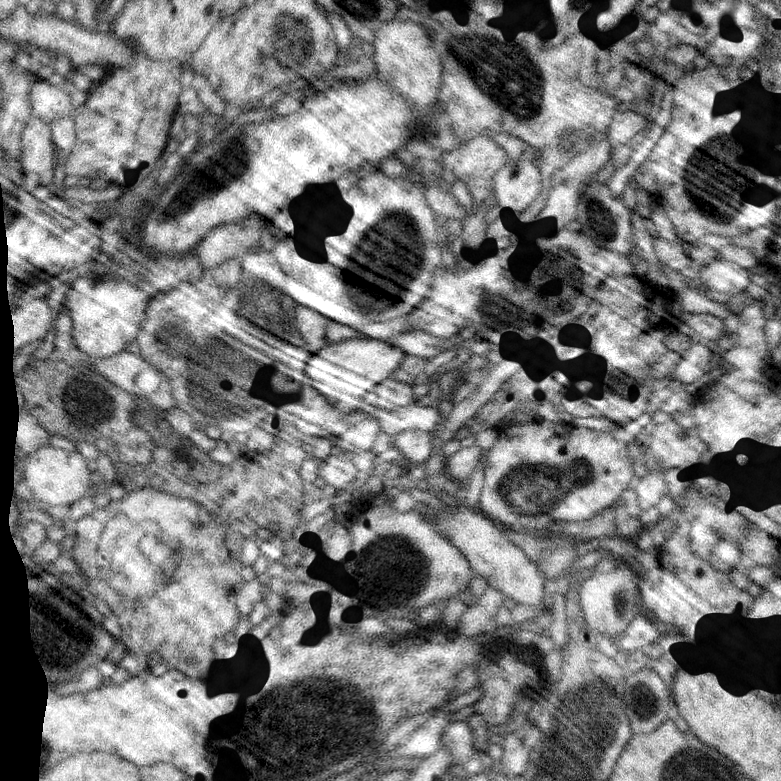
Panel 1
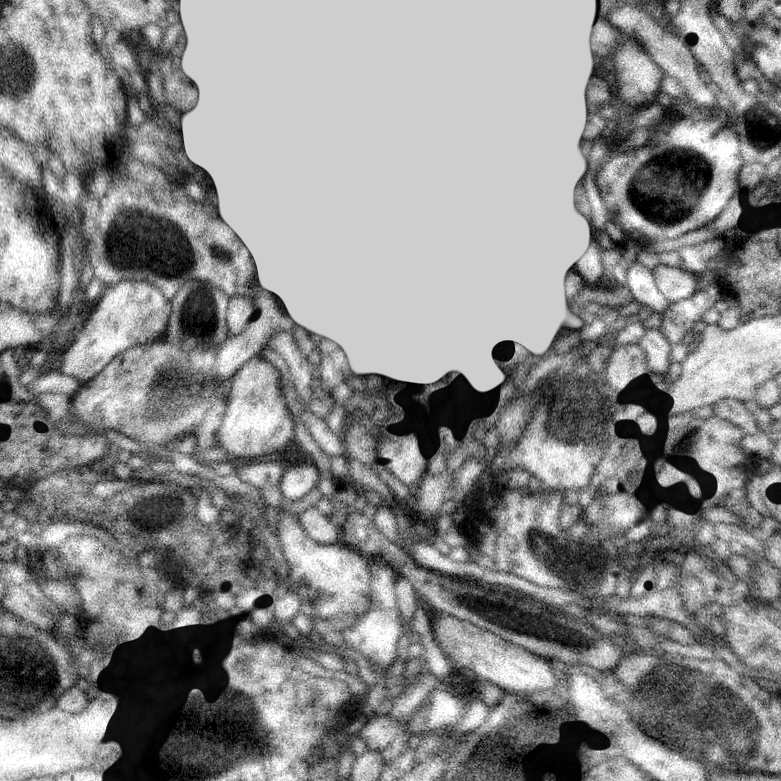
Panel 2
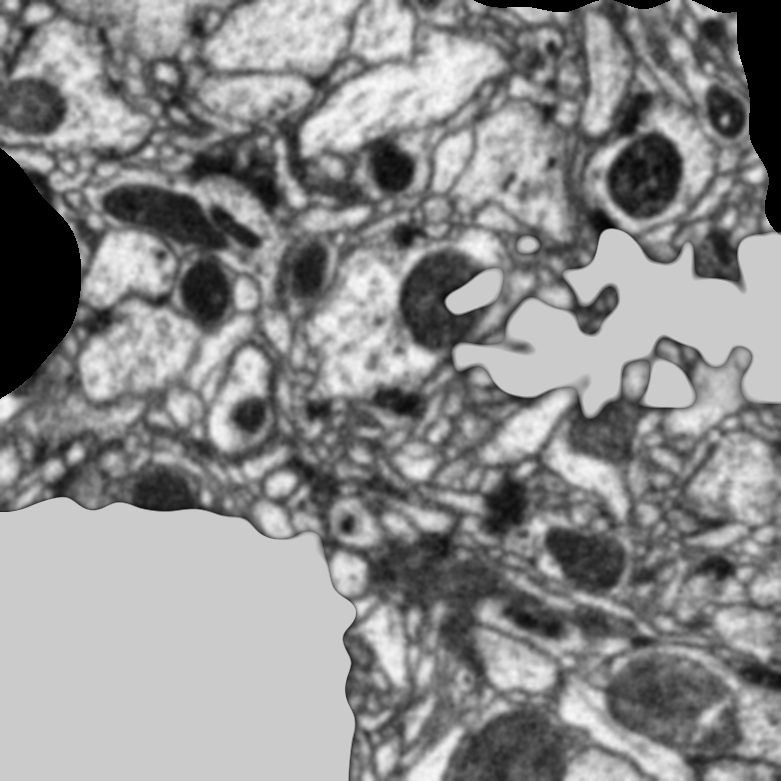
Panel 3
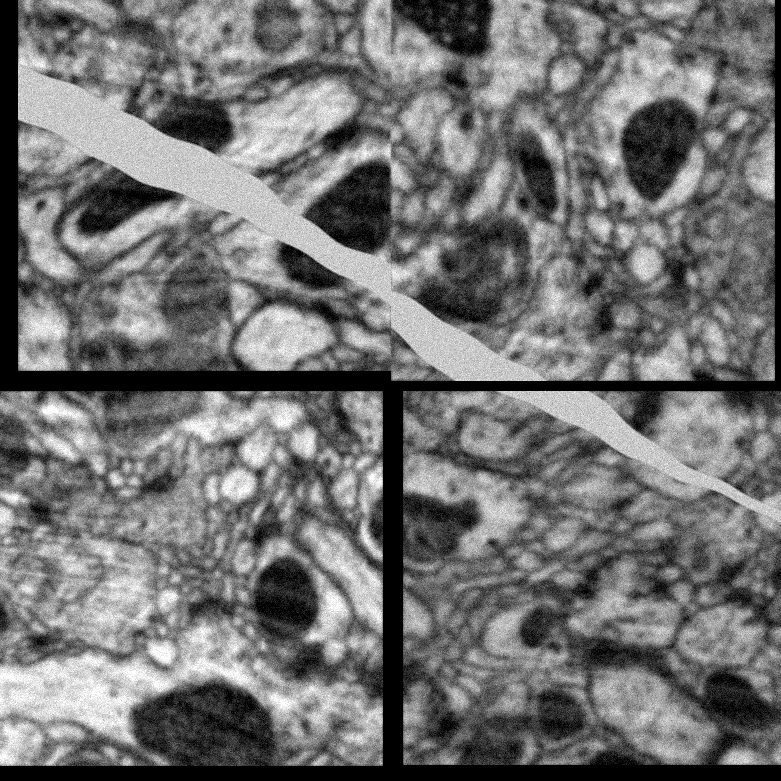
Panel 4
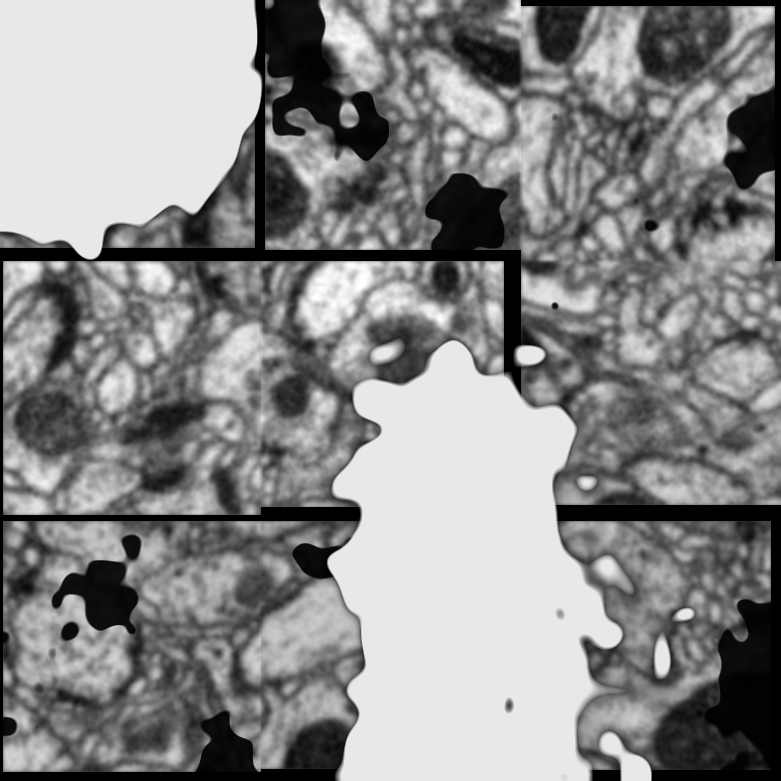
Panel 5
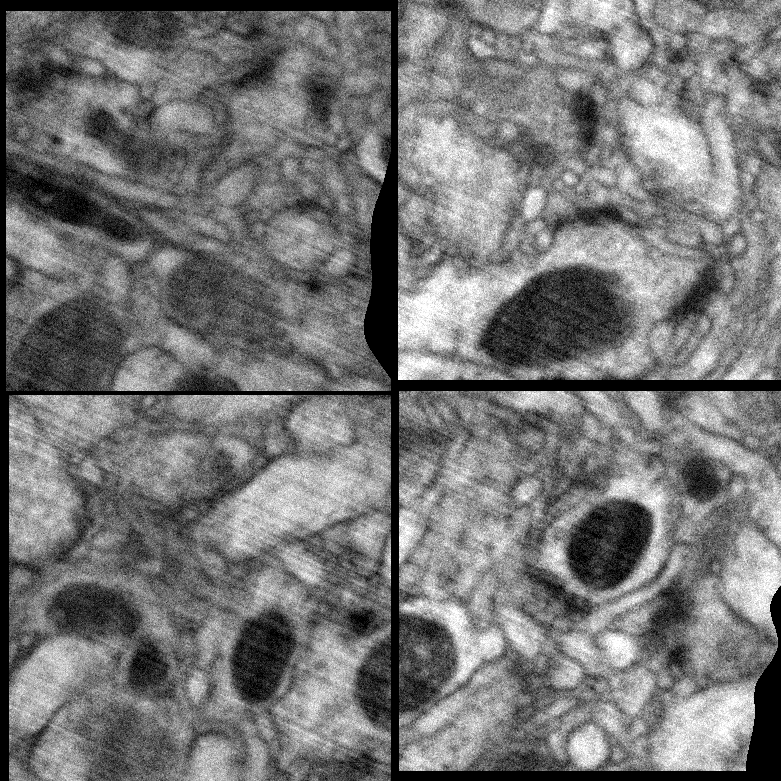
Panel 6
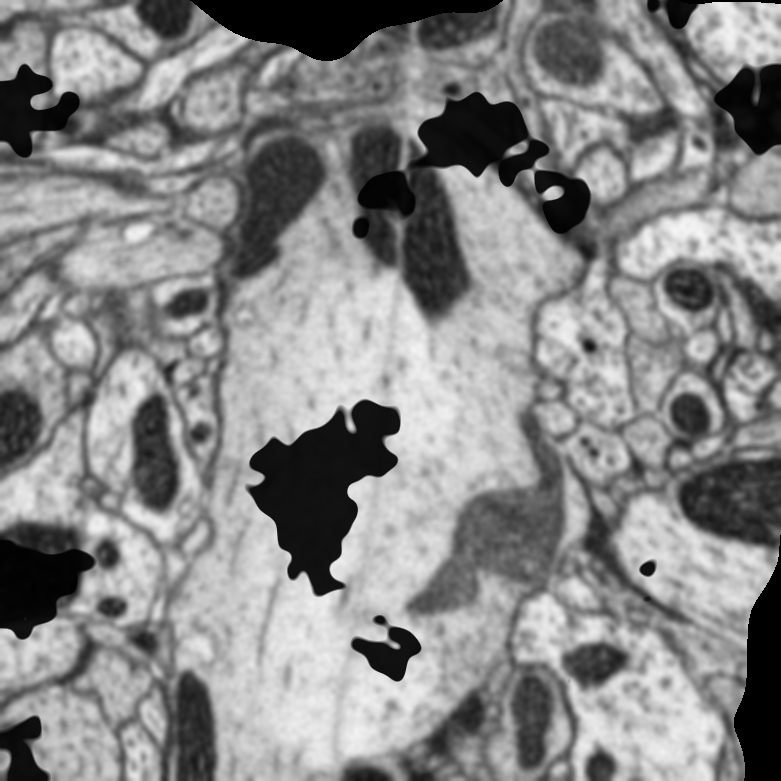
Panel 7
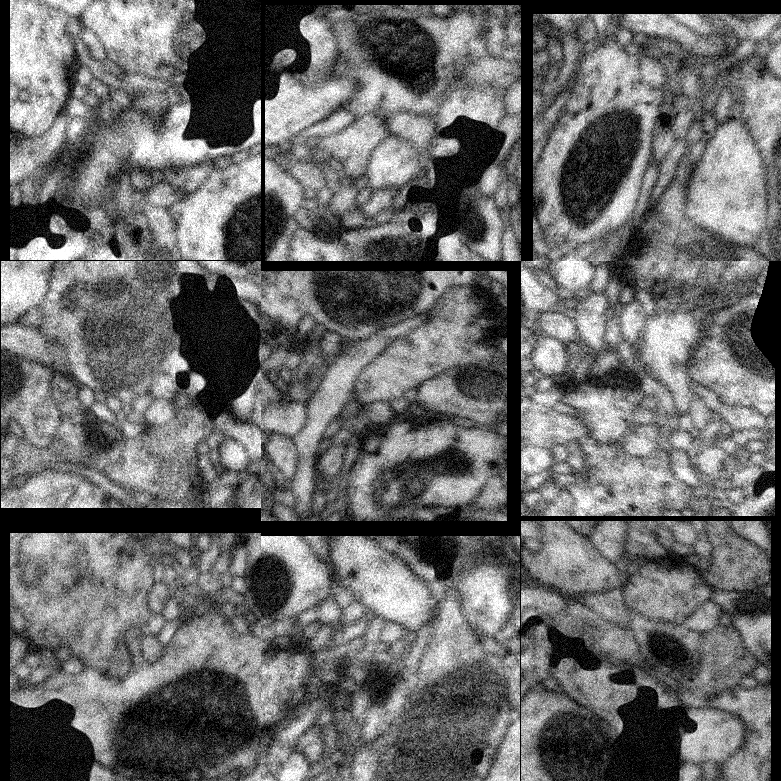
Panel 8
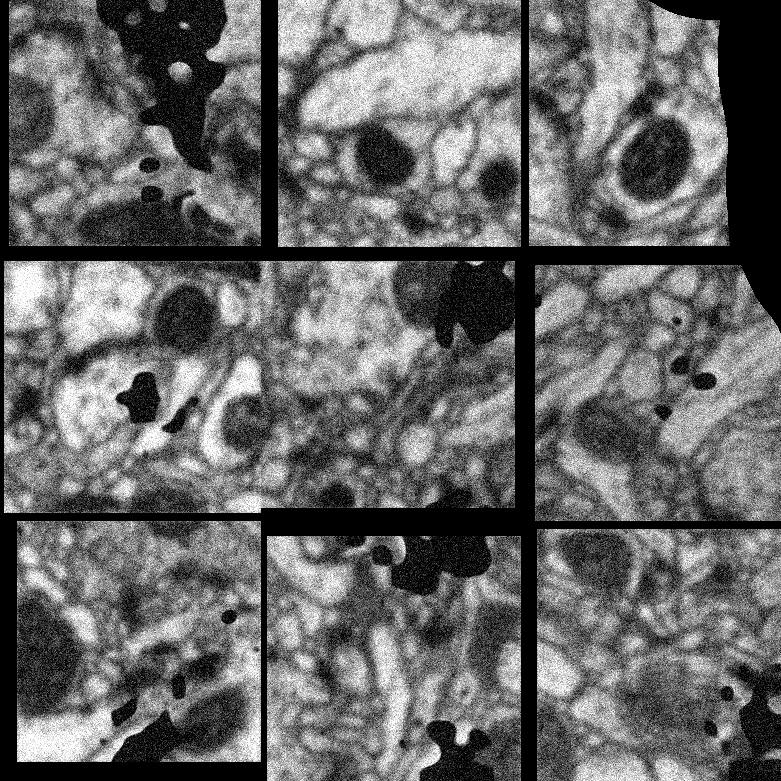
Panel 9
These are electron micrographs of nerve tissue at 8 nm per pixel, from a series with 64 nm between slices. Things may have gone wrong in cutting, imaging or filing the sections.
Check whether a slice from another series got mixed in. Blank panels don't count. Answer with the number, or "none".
7

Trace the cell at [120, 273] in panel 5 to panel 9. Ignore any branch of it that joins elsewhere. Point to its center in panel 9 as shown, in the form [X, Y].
[665, 309]

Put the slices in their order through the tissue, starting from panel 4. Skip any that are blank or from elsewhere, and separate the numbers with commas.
4, 1, 8, 5, 6, 2, 3, 9

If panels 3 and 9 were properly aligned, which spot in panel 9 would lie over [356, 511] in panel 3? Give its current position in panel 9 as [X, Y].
[344, 489]

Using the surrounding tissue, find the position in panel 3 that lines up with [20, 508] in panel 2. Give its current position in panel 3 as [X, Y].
[41, 481]

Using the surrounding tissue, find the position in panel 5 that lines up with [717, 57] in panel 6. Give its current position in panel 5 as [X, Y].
[627, 226]

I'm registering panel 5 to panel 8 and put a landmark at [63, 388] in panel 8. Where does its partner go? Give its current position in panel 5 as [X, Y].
[345, 414]

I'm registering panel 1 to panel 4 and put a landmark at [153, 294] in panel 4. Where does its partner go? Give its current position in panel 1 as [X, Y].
[220, 303]

